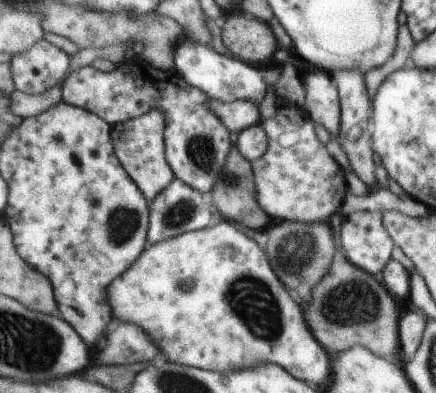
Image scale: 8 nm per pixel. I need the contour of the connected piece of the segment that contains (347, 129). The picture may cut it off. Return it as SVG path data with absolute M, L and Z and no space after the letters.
M335 70L332 74L331 74L331 78L333 79L333 82L335 84L337 93L338 93L338 104L339 104L339 111L341 111L341 115L339 115L339 139L337 139L337 141L339 141L339 147L341 147L341 149L343 149L343 153L345 153L345 157L347 157L347 163L349 163L349 167L351 167L351 169L353 169L353 173L355 173L355 175L366 185L367 188L369 189L375 189L374 188L370 188L370 185L373 184L373 165L371 165L371 163L373 163L373 161L371 161L371 148L372 148L372 143L369 143L369 129L367 129L367 127L369 127L369 123L367 123L367 121L369 121L369 115L371 115L371 111L369 111L369 109L371 109L371 105L369 105L369 99L367 99L367 93L365 93L365 87L363 87L363 77L361 77L361 73L355 70Z

